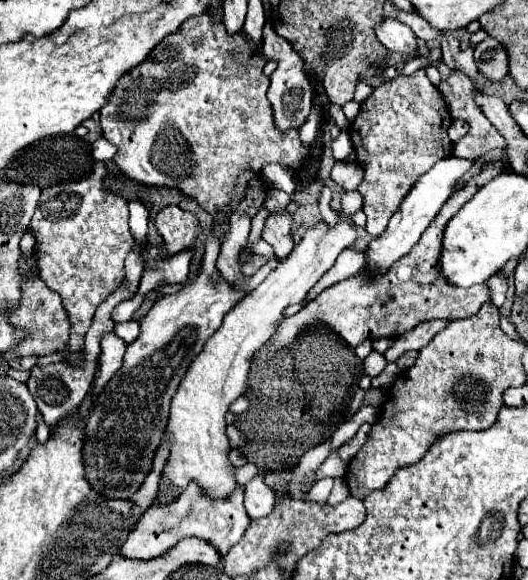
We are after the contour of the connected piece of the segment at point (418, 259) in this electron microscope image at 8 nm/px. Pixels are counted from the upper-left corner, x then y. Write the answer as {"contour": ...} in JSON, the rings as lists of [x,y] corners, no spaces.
{"contour":[[[489,163],[483,165],[479,173],[473,175],[473,179],[467,183],[467,187],[455,191],[455,195],[449,197],[449,201],[439,211],[437,219],[427,227],[419,243],[399,261],[395,261],[385,275],[379,275],[371,279],[371,283],[365,283],[365,279],[359,275],[353,275],[331,289],[325,289],[317,295],[317,299],[309,301],[297,315],[283,319],[279,327],[275,329],[275,335],[265,345],[265,351],[273,353],[279,349],[285,349],[289,343],[293,343],[303,331],[313,327],[329,327],[335,331],[341,339],[345,339],[351,347],[357,347],[363,341],[375,341],[381,337],[397,339],[405,331],[413,329],[415,325],[431,319],[467,319],[479,311],[479,307],[489,301],[489,289],[487,285],[473,285],[469,289],[453,287],[439,275],[439,253],[441,253],[441,239],[443,229],[447,225],[447,219],[455,215],[483,185],[489,183],[495,175],[501,173],[503,163]]]}

